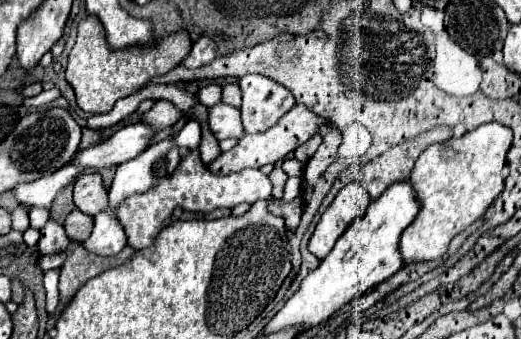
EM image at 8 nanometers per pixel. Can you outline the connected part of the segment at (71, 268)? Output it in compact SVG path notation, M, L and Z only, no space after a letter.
M72 241L68 247L68 259L64 261L64 265L60 267L60 301L62 303L70 303L72 297L76 295L76 291L90 279L100 275L102 271L122 265L128 259L132 259L134 249L130 249L130 245L114 255L114 257L100 257L94 255L90 251L86 251L80 243Z

